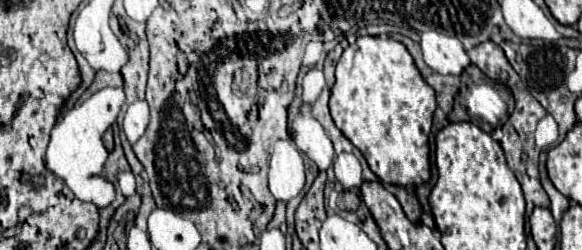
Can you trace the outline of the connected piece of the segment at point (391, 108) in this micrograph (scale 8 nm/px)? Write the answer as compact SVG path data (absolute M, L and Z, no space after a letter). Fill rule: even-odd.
M360 36L350 44L338 64L336 64L336 82L330 94L330 114L340 132L364 154L370 170L384 184L396 186L420 186L430 180L430 146L428 136L432 128L432 114L436 110L434 90L420 76L412 56L406 46L392 38L378 36Z

